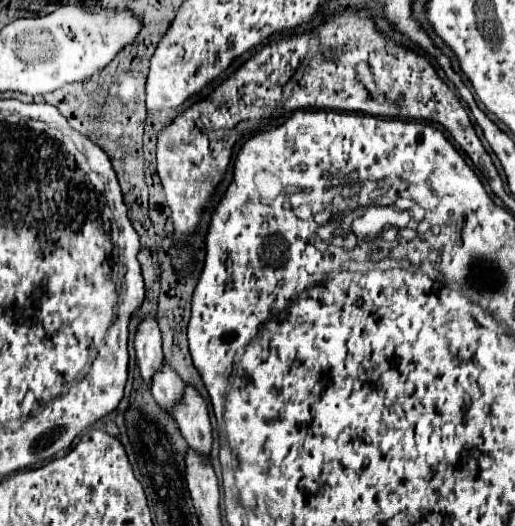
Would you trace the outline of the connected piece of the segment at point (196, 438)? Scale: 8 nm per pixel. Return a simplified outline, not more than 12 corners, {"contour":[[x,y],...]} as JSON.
{"contour":[[185,388],[173,414],[183,438],[201,458],[211,458],[213,430],[205,400]]}

